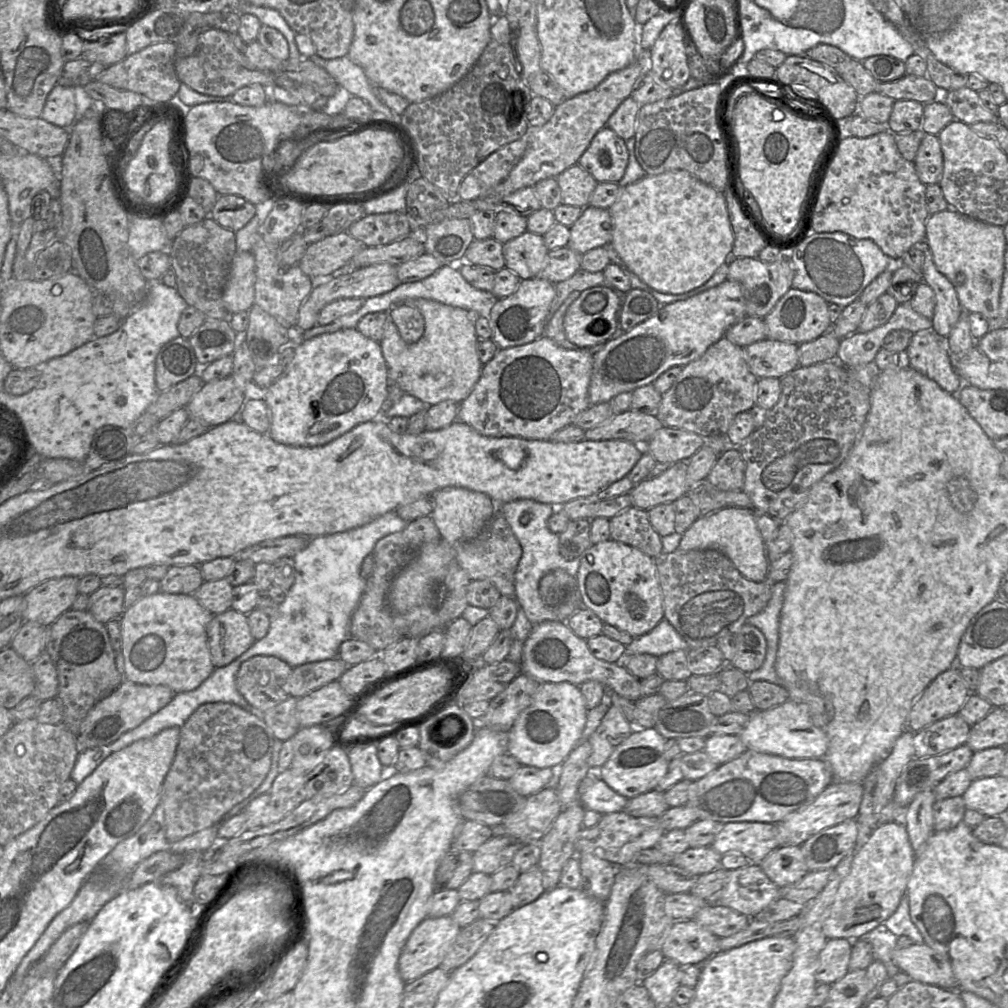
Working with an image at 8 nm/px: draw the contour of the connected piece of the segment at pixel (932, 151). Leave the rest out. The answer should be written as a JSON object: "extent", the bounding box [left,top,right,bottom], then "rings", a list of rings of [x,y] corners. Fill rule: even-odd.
{"extent":[913,135,943,184],"rings":[[[937,135],[924,136],[913,162],[923,184],[939,184],[943,174],[943,154]]]}

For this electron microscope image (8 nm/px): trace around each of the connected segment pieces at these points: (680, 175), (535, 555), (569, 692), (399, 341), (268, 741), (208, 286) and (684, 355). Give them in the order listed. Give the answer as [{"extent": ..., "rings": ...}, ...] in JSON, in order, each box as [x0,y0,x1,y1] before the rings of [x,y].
[{"extent":[608,171,734,294],"rings":[[[670,171],[655,176],[646,175],[632,184],[619,187],[619,196],[614,204],[608,208],[608,211],[612,220],[611,244],[615,251],[626,264],[629,271],[635,273],[640,280],[656,291],[665,294],[683,294],[689,292],[705,284],[716,270],[731,258],[734,233],[728,216],[724,193],[716,191],[687,171]]]},{"extent":[497,499,580,626],"rings":[[[519,499],[497,504],[498,511],[507,520],[514,535],[522,547],[522,557],[515,572],[515,599],[530,623],[534,626],[544,621],[558,621],[558,615],[552,607],[545,605],[540,597],[539,582],[553,569],[563,569],[572,576],[577,575],[580,558],[567,560],[559,551],[559,534],[548,527],[548,520],[555,511],[555,506],[531,499]]]},{"extent":[507,682,587,768],"rings":[[[569,682],[541,683],[531,705],[519,714],[508,732],[507,753],[525,766],[552,768],[561,765],[580,743],[587,713],[579,686]]]},{"extent":[379,298,483,406],"rings":[[[423,298],[401,304],[413,306],[421,312],[425,331],[417,342],[409,344],[401,338],[393,321],[390,318],[387,320],[379,344],[389,371],[389,380],[428,406],[445,400],[460,403],[471,393],[483,366],[477,354],[479,338],[474,327],[474,316],[462,308]]]},{"extent":[162,702,274,842],"rings":[[[226,702],[201,705],[180,728],[175,757],[162,785],[165,837],[177,842],[217,823],[265,779],[274,737],[264,721]]]},{"extent":[170,216,236,320],"rings":[[[210,216],[185,226],[171,242],[170,268],[176,275],[176,289],[188,306],[202,312],[206,319],[220,320],[230,316],[223,301],[223,293],[236,251],[235,232],[222,227]]]},{"extent":[588,280,746,404],"rings":[[[726,280],[686,300],[661,305],[655,315],[639,323],[631,330],[623,332],[593,354],[593,368],[588,389],[590,404],[610,402],[621,392],[632,392],[636,388],[652,384],[662,373],[673,366],[684,367],[701,357],[712,344],[724,336],[731,326],[746,316],[743,289],[738,282],[732,280]]]}]

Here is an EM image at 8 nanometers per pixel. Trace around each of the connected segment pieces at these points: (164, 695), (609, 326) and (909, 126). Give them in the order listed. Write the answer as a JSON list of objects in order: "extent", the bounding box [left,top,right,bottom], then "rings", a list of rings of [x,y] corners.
[{"extent":[76,680,175,750],"rings":[[[124,680],[109,695],[98,701],[87,713],[76,736],[80,750],[107,745],[125,732],[136,728],[150,716],[165,707],[175,692],[164,685],[143,685]]]},{"extent":[563,286,620,348],"rings":[[[596,286],[581,292],[568,307],[563,328],[568,341],[580,348],[591,348],[608,340],[619,329],[620,301],[611,289]]]},{"extent":[888,100,924,134],"rings":[[[896,100],[888,120],[888,130],[897,134],[922,129],[924,104],[915,100]]]}]

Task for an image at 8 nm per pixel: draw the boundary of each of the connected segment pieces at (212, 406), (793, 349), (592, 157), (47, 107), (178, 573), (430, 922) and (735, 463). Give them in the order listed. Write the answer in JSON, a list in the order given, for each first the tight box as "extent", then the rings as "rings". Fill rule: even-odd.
[{"extent":[185,375,247,428],"rings":[[[232,375],[221,380],[204,383],[185,407],[191,419],[204,423],[208,428],[230,421],[247,400]]]},{"extent":[744,339,800,378],"rings":[[[764,339],[744,348],[750,371],[758,378],[783,376],[799,366],[800,344]]]},{"extent":[577,126,628,183],"rings":[[[607,126],[599,130],[581,155],[577,165],[600,183],[616,183],[628,164],[625,141]]]},{"extent":[40,83,77,128],"rings":[[[57,83],[46,98],[40,118],[62,128],[71,128],[77,120],[76,88]]]},{"extent":[160,565,203,594],"rings":[[[175,565],[170,566],[160,580],[160,590],[170,594],[193,594],[203,582],[199,565]]]},{"extent":[398,915,461,983],"rings":[[[450,915],[426,917],[408,937],[398,960],[398,970],[407,983],[439,967],[461,927]]]},{"extent":[706,446,745,491],"rings":[[[734,446],[720,454],[706,480],[724,491],[742,490],[745,481],[745,462],[739,449]]]}]

